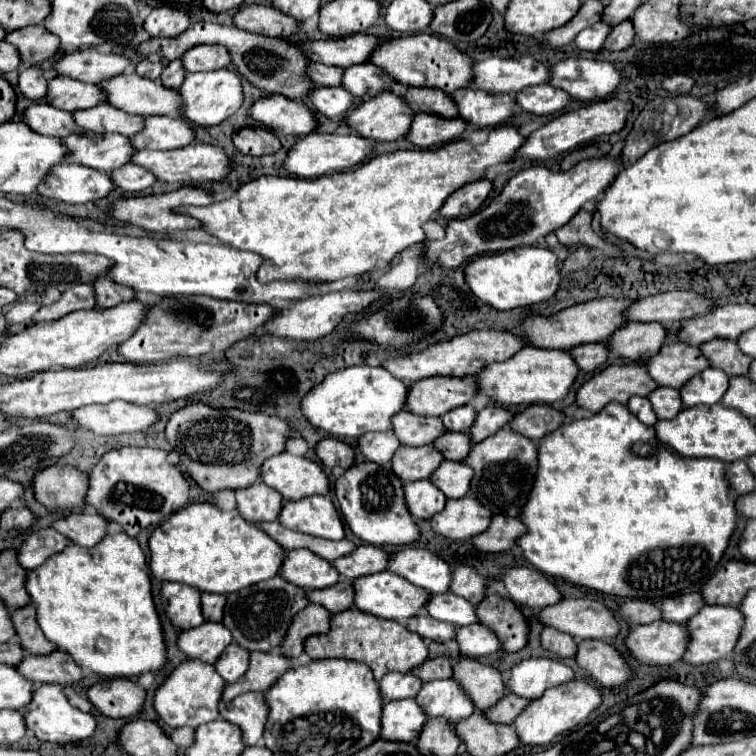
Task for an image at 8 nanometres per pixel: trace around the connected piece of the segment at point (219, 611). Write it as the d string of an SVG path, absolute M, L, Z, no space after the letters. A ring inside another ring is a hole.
M202 594L202 614L204 614L204 620L220 622L222 614L224 614L224 606L226 606L226 596Z

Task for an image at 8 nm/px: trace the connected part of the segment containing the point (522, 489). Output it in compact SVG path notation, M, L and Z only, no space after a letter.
M510 426L502 428L498 434L474 444L470 456L464 460L474 468L474 480L470 484L470 496L480 504L486 504L494 514L518 516L528 502L530 490L534 486L534 476L538 470L538 444L530 438L514 432Z

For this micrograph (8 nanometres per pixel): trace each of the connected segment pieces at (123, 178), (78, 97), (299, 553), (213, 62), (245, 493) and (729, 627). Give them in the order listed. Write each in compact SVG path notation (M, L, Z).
M126 164L126 168L118 168L118 172L112 172L112 176L114 176L114 184L128 192L148 190L156 182L156 176L140 164Z
M56 76L54 80L48 82L48 104L56 108L66 108L68 112L76 112L76 110L98 106L102 102L106 102L106 90L100 84L86 84L70 76Z
M290 550L280 574L286 576L292 584L298 584L300 588L306 586L308 590L328 588L336 584L340 576L328 560L320 558L310 550Z
M200 44L184 52L182 56L184 68L188 72L202 72L202 70L220 70L230 66L232 58L224 46L210 46L210 44Z
M264 482L236 490L236 502L242 516L250 522L272 522L282 510L282 496Z
M704 606L694 620L686 622L686 628L690 628L690 648L686 650L684 662L690 664L712 664L718 662L734 652L734 646L740 638L744 626L744 614L740 608L734 606Z

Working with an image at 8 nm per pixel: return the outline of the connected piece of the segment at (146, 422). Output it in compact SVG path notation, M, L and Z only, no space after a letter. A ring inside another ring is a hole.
M114 400L110 404L94 404L74 410L74 420L78 426L92 430L94 434L128 434L144 432L160 420L158 406L138 406L124 400Z

